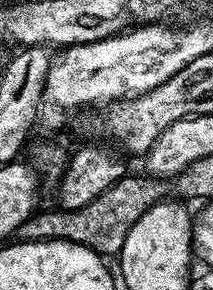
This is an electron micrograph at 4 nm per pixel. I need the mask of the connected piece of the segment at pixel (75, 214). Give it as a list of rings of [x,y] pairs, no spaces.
[[[125,174],[111,184],[105,192],[98,194],[94,202],[86,202],[78,210],[66,210],[53,206],[49,212],[37,211],[18,230],[21,241],[30,240],[69,240],[75,244],[86,246],[91,252],[100,253],[101,257],[112,258],[120,253],[126,242],[126,234],[130,234],[130,226],[146,214],[155,204],[161,203],[168,192],[169,181],[164,178],[147,178]]]

